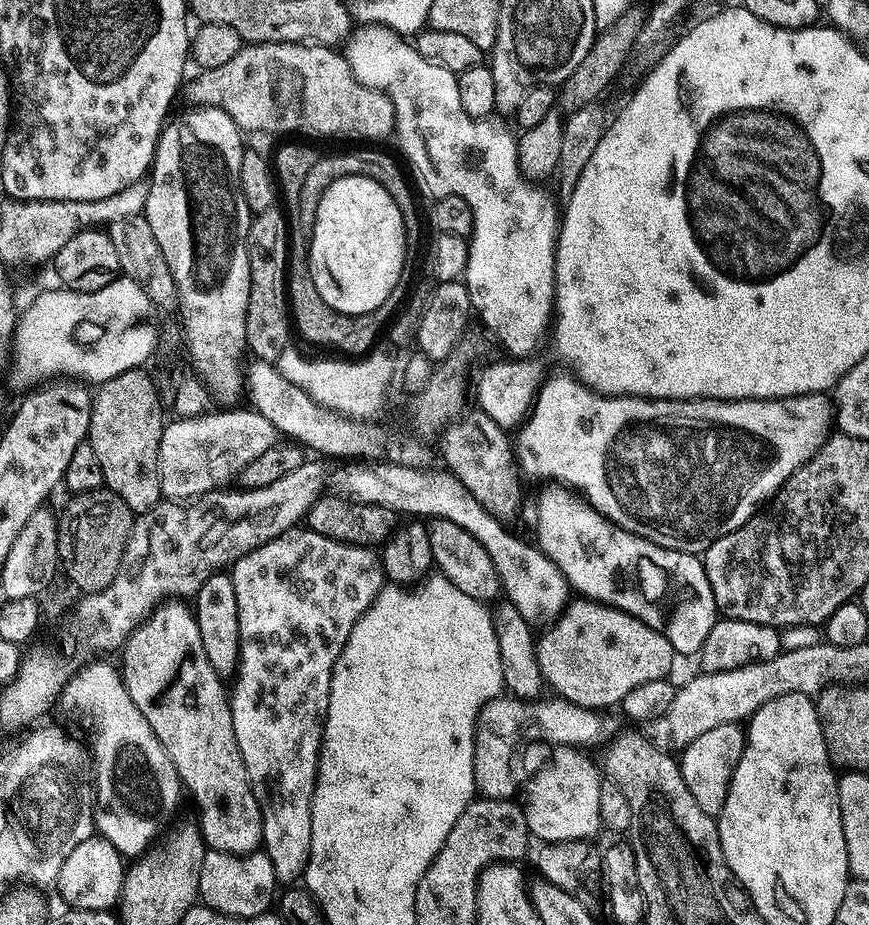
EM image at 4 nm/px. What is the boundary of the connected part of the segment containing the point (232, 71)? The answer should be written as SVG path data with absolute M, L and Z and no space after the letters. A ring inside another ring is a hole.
M311 42L245 43L230 62L195 74L197 76L192 81L189 79L182 88L182 96L189 100L189 105L221 108L245 133L300 131L308 136L337 136L340 140L384 140L393 135L396 127L394 106L387 92L379 92L358 82L348 61L332 46Z

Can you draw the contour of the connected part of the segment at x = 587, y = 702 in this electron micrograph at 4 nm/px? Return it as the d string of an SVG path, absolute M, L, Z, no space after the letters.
M587 598L573 599L549 628L552 629L550 629L544 637L541 635L536 645L536 661L540 667L540 673L544 675L544 683L549 689L552 687L553 690L556 691L553 693L555 693L559 699L569 700L572 704L577 704L583 708L601 710L600 708L608 708L611 704L619 705L626 698L626 694L630 694L630 690L634 690L634 686L642 686L642 682L654 682L655 680L665 679L665 677L669 675L668 671L672 668L672 659L674 659L672 643L658 630L646 626L646 622L634 618L628 612L611 608L608 604L598 604L596 601Z

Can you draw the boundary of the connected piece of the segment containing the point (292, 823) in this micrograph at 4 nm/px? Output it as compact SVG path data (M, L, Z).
M297 526L288 532L278 534L278 538L247 552L241 560L231 565L230 575L234 582L234 594L238 598L238 626L240 627L240 667L238 677L234 682L236 686L233 689L231 687L230 690L234 736L238 738L238 748L242 750L248 781L253 784L252 793L255 794L257 802L260 803L260 813L264 823L262 851L270 858L277 881L281 885L292 886L303 877L310 858L312 795L316 785L316 767L320 761L320 742L324 731L324 719L328 713L332 667L336 664L336 660L342 654L342 650L350 638L350 630L354 626L354 622L358 622L358 618L362 618L362 614L370 606L370 602L384 587L386 583L384 565L380 563L379 555L371 547L345 544L342 540L326 538L307 526Z

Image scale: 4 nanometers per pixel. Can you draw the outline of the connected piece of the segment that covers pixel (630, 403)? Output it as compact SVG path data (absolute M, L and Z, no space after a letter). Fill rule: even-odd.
M565 374L565 376L552 376L548 381L547 380L548 377L539 385L531 413L527 419L525 419L518 432L518 435L520 435L520 444L518 440L519 467L523 469L525 473L528 471L532 476L554 476L560 478L561 480L559 481L563 485L571 486L577 493L582 494L584 499L587 500L593 508L597 508L597 510L601 512L602 515L607 516L613 524L619 524L621 528L625 528L628 532L635 534L635 536L645 536L647 540L654 541L658 546L673 548L679 552L702 554L708 549L708 545L711 544L712 541L722 538L734 530L738 530L738 526L742 526L750 517L756 515L761 505L771 501L772 497L779 492L781 486L790 478L790 474L794 474L794 470L801 468L802 465L823 446L824 441L828 439L834 428L834 404L833 401L822 392L811 392L805 396L787 396L784 400L646 400L642 396L609 396L605 398L601 396L599 392L592 391L587 384L581 384L580 381L571 374Z

